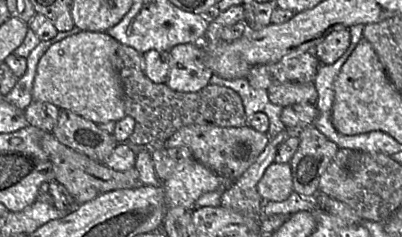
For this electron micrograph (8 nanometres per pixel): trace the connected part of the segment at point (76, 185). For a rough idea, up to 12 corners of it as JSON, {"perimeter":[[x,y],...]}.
{"perimeter":[[44,134],[53,180],[78,204],[144,185]]}

